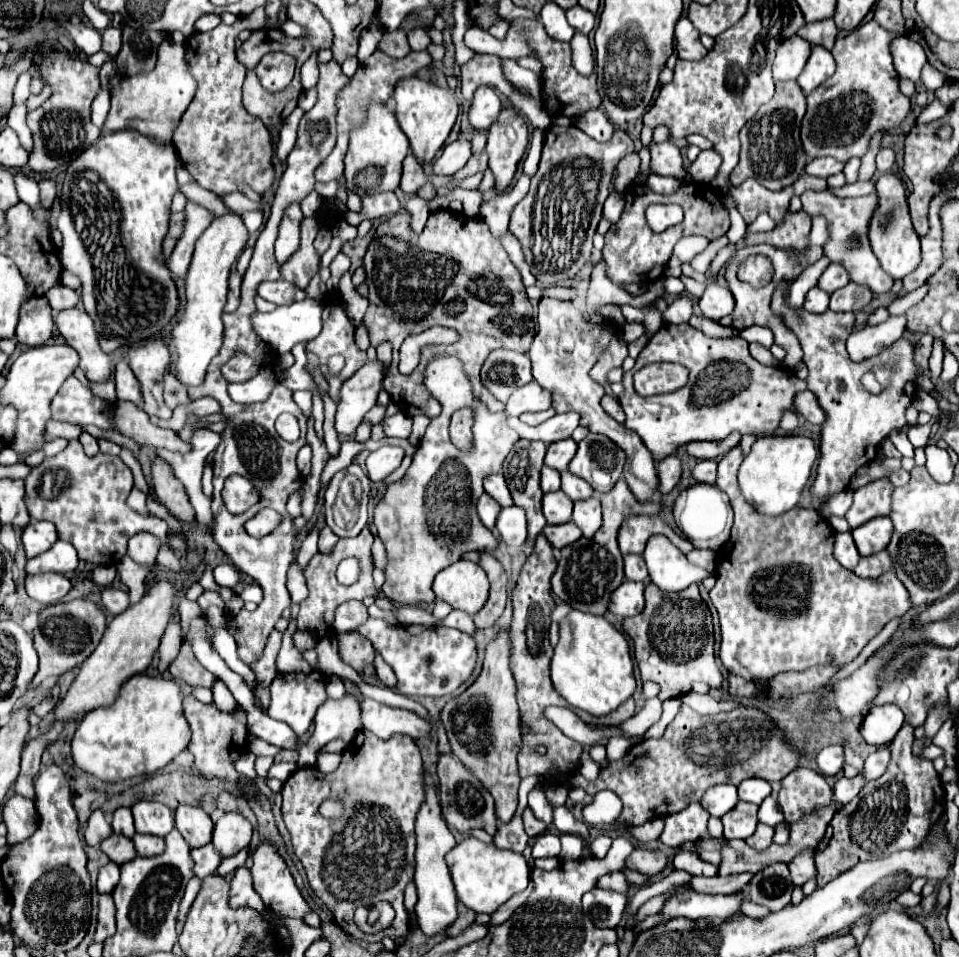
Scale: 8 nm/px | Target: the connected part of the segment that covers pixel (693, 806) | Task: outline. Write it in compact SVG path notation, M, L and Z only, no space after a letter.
M690 803L684 811L666 817L666 827L660 835L660 841L670 847L680 847L684 841L702 841L708 835L708 819L710 815L706 815L698 803Z

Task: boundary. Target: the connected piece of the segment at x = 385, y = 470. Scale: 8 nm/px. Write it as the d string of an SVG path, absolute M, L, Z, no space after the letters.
M384 445L378 451L372 451L366 457L366 469L368 469L368 477L372 481L382 481L386 479L394 469L398 469L398 465L402 463L404 457L404 449L402 447L392 447L392 445Z

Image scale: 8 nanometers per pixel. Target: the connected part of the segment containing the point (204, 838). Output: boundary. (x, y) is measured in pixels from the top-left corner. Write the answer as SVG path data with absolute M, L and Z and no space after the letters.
M180 805L176 809L176 829L188 841L190 847L202 847L210 843L214 823L210 815L194 805Z

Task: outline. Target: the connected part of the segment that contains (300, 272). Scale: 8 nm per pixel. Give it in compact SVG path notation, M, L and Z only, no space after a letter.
M305 217L302 221L302 229L300 229L300 247L298 247L298 251L284 265L280 265L282 279L294 283L300 289L306 289L312 275L318 271L320 259L316 257L313 245L318 231L316 218Z

